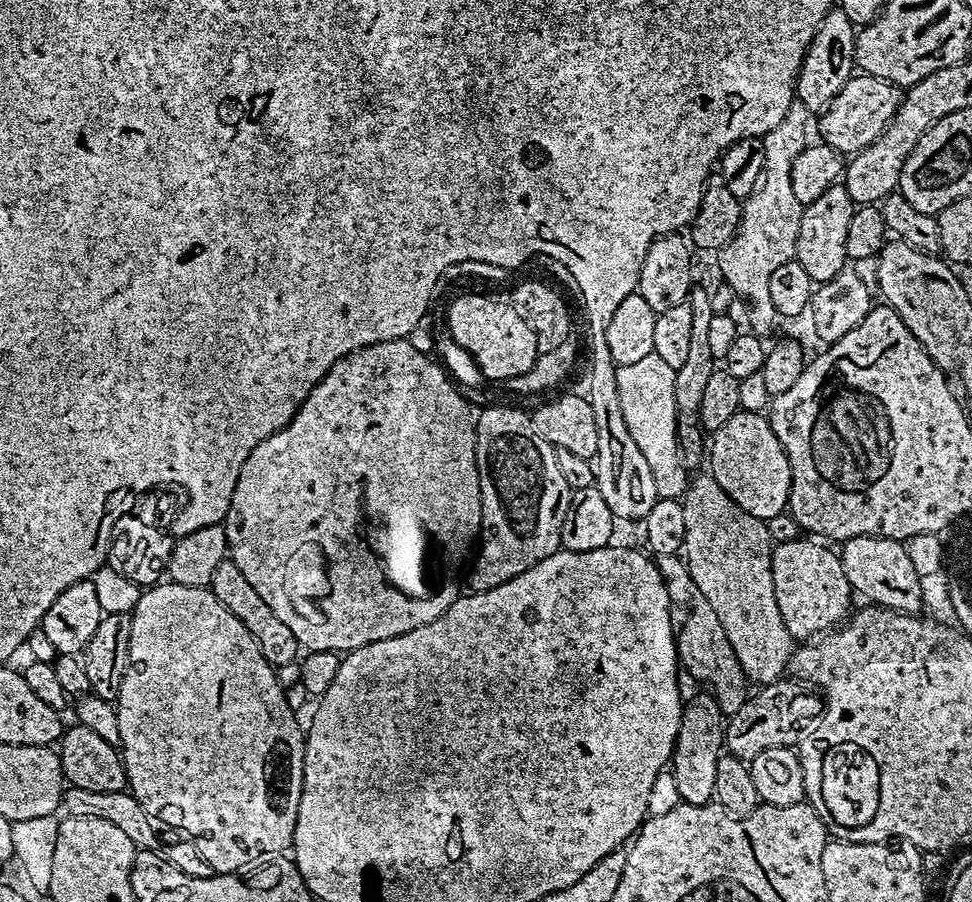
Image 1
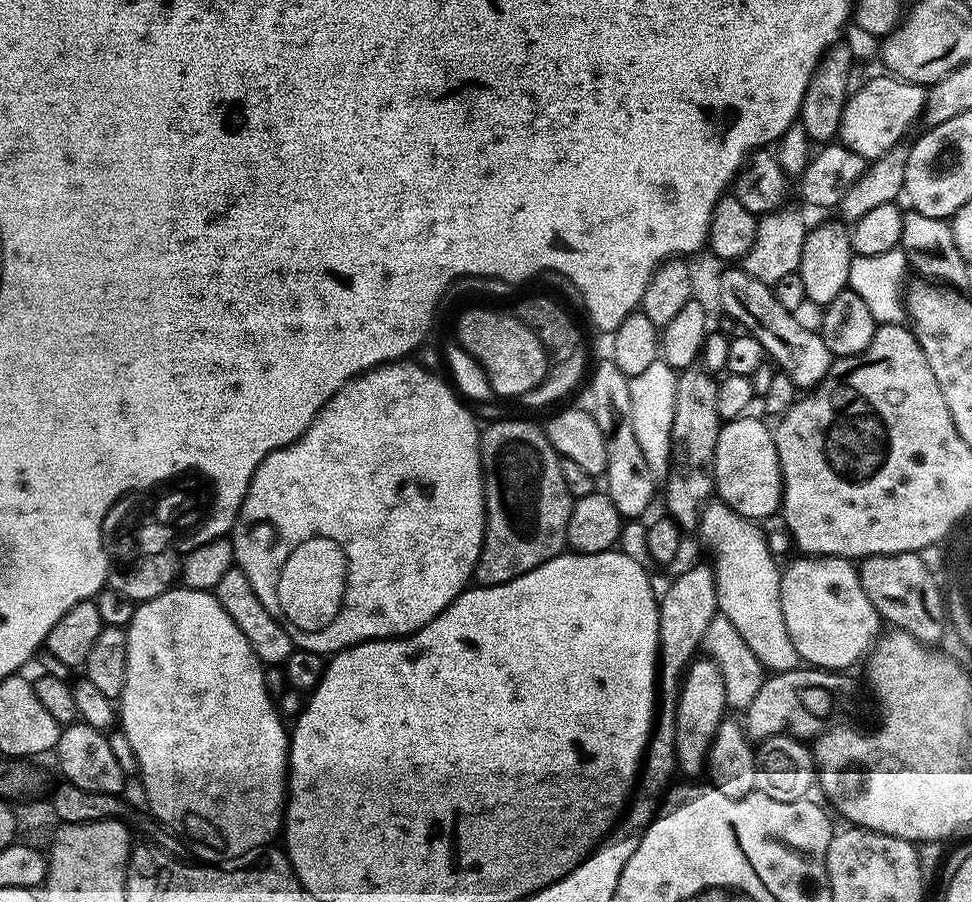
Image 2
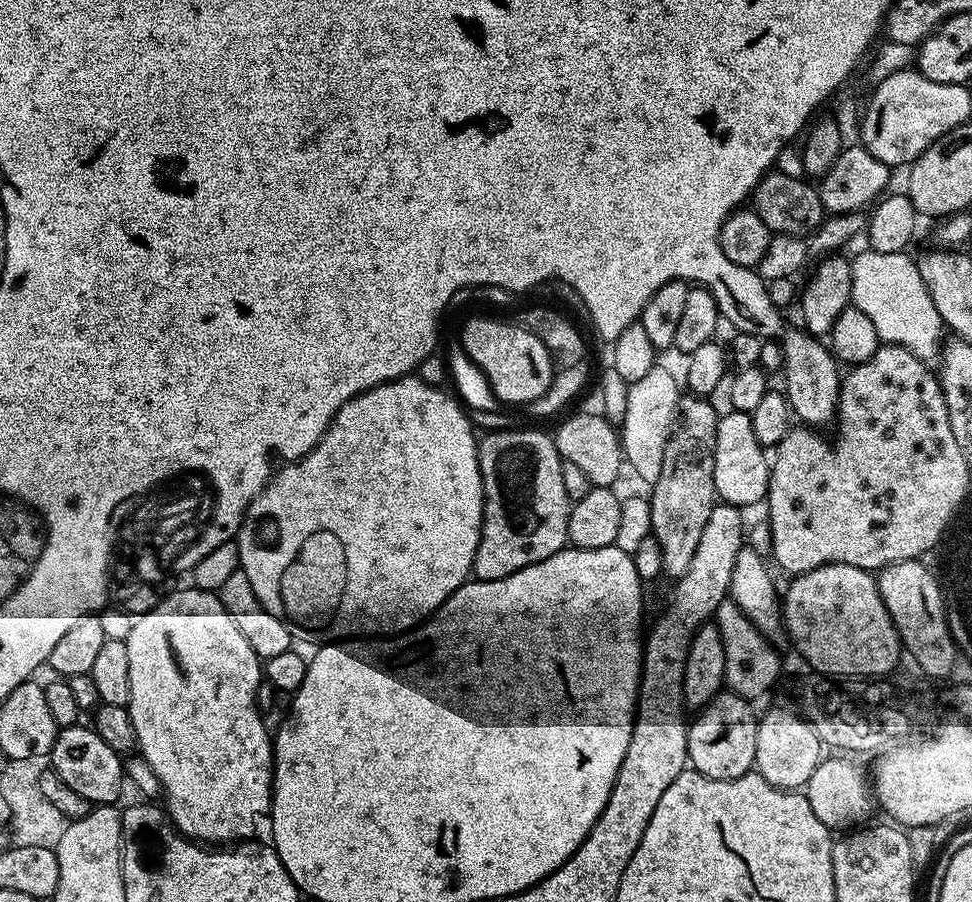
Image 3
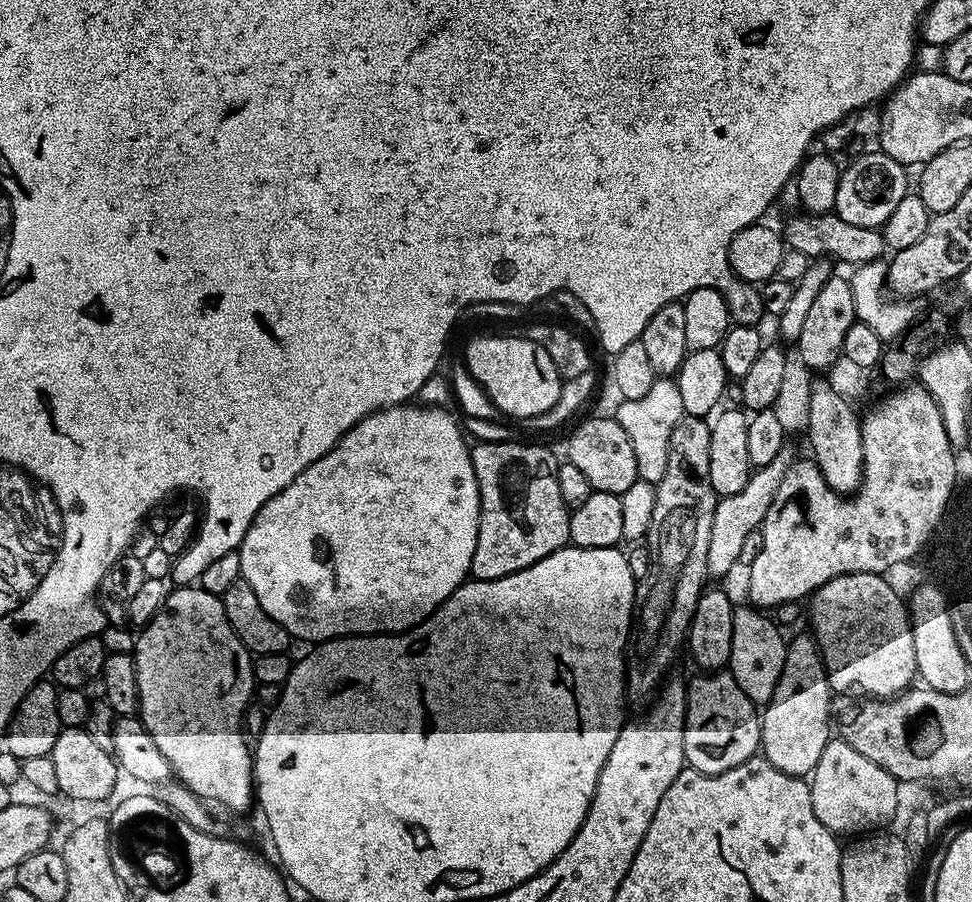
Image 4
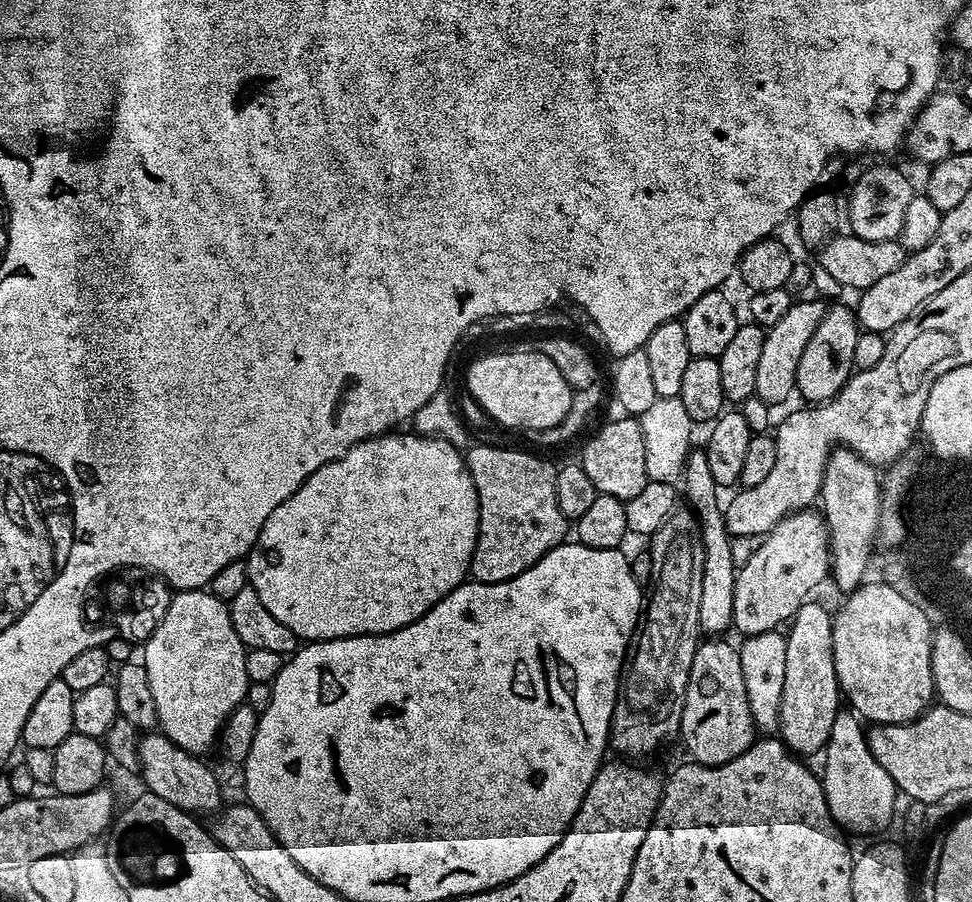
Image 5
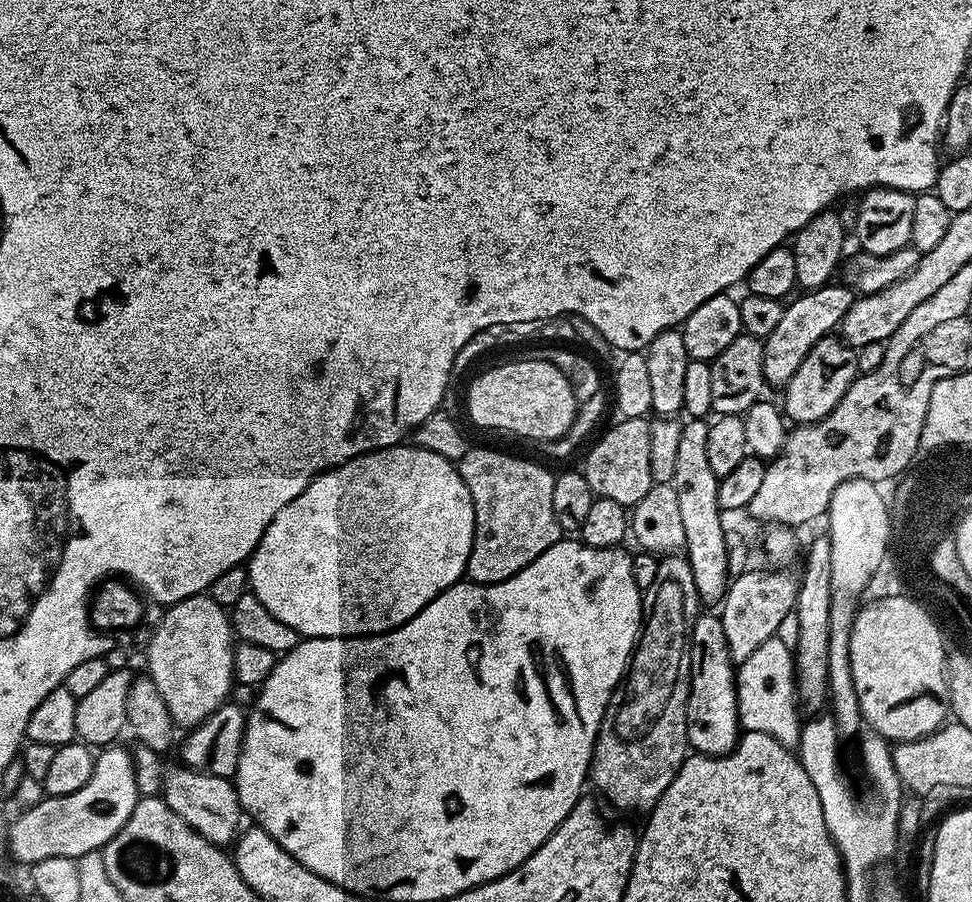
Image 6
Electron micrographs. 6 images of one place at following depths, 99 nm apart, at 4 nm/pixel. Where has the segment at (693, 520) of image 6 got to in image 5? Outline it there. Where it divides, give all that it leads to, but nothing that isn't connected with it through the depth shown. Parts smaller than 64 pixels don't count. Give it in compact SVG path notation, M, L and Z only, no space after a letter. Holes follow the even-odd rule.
M693 450L688 454L688 461L684 463L684 479L682 481L682 496L686 501L687 507L696 513L696 518L700 522L700 537L702 538L702 546L704 547L704 561L702 562L702 595L698 601L698 622L700 623L701 633L707 634L709 637L716 638L724 631L732 628L732 615L734 614L734 582L738 565L734 562L733 556L730 554L730 546L732 545L732 537L728 534L728 528L724 522L724 508L722 500L716 497L718 485L714 482L714 474L710 474L710 462L708 461L708 453L704 450Z

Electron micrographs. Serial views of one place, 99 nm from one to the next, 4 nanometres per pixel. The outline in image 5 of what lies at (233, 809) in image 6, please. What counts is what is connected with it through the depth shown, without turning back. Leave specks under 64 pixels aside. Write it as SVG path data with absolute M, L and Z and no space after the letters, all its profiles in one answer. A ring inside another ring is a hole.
M159 730L145 731L139 737L137 750L140 759L138 773L147 791L189 814L212 814L221 807L220 780L200 761L203 759L199 755L182 750Z

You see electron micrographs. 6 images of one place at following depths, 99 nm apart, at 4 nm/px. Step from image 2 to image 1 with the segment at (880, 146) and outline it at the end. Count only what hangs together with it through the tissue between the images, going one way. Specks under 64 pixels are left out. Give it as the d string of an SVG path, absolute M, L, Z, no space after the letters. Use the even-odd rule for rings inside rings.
M854 74L846 82L846 86L842 86L842 90L833 98L828 108L819 113L819 139L841 154L861 152L881 136L884 127L894 118L901 99L901 89L888 80Z

